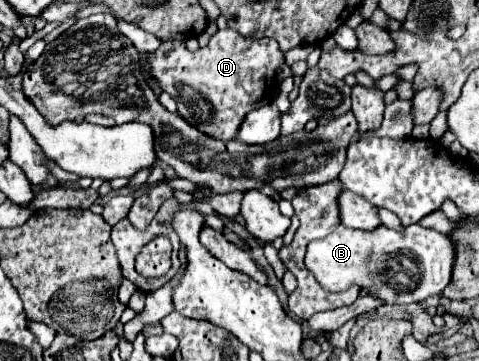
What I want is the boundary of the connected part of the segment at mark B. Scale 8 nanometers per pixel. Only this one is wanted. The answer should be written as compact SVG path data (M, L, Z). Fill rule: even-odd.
M419 224L407 226L403 234L385 226L377 228L377 232L337 226L325 240L313 240L305 256L307 268L325 290L339 292L351 284L359 284L369 290L369 294L381 296L387 304L421 302L431 294L441 294L451 282L453 260L453 238L427 230Z

